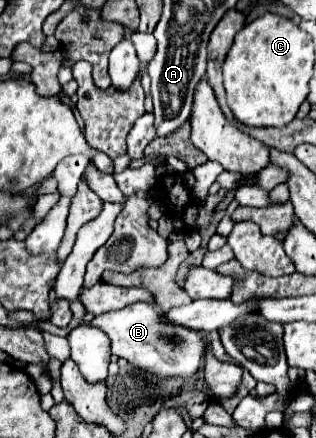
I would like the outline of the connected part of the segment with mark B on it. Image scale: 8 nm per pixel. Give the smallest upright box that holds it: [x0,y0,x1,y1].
[90,303,206,379]

